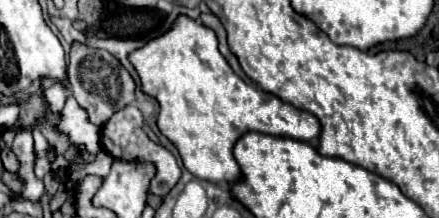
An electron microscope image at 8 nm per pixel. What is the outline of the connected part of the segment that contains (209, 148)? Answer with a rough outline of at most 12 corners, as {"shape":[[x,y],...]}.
{"shape":[[187,16],[131,52],[199,180],[243,178],[245,132],[311,142],[313,114],[245,84]]}

